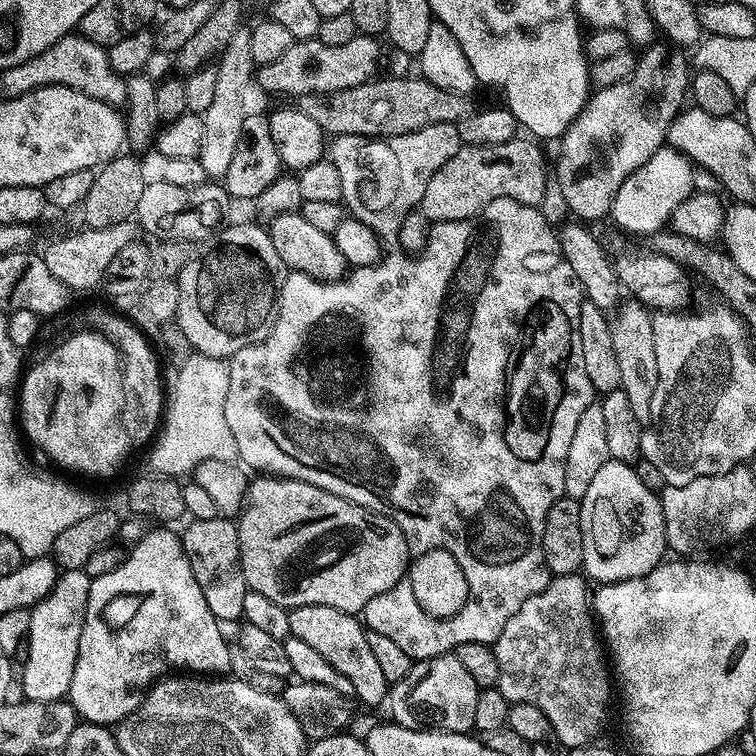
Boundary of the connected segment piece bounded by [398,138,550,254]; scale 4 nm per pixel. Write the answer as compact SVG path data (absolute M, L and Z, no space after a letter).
M517 138L511 140L510 142L502 142L498 146L474 146L473 144L463 145L460 149L457 150L457 153L454 154L441 169L434 174L434 178L430 178L430 182L426 182L426 191L422 194L420 203L416 205L415 209L408 213L403 220L399 221L398 228L400 228L400 244L399 247L403 249L404 252L408 254L416 254L421 251L422 248L422 238L420 240L420 235L424 232L424 227L433 226L436 224L450 223L452 221L466 221L472 219L473 216L479 216L483 212L486 206L490 206L490 202L494 202L498 198L510 198L515 202L515 204L531 204L533 206L538 205L542 202L542 196L546 191L546 184L550 177L550 164L544 161L544 152L539 148L541 145L539 143L533 142L531 139L523 140L523 138Z

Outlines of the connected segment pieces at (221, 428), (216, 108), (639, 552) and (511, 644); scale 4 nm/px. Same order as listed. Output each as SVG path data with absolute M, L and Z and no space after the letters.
M192 354L179 365L176 381L166 396L162 427L152 448L153 473L184 478L210 458L236 460L236 443L230 426L226 426L226 390L230 390L228 360L218 356Z
M242 28L237 29L226 50L218 57L218 82L214 89L214 99L210 101L210 107L202 113L202 146L199 158L202 170L206 170L209 178L222 178L226 170L230 170L234 150L238 150L238 138L242 138L242 122L265 111L266 93L256 84L257 67L254 58L250 58L248 32Z
M609 460L606 466L602 466L594 482L590 482L590 490L586 490L586 494L580 499L580 513L584 551L583 571L589 577L592 575L596 582L617 584L620 580L633 580L645 576L665 559L664 511L660 505L660 497L657 493L646 490L646 486L642 486L642 481L638 478L633 465Z
M580 574L552 576L547 586L524 603L514 618L510 618L510 622L506 622L494 645L498 658L500 693L512 704L536 706L548 719L551 735L557 736L565 749L581 748L599 737L596 735L608 716L608 695L614 692L606 652L590 611L590 588L588 592L583 579L585 577Z

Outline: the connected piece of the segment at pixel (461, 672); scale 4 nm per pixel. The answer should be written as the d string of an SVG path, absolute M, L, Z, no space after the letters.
M455 654L435 656L415 661L410 674L391 685L386 708L392 711L391 719L404 728L468 734L474 729L474 710L480 691Z

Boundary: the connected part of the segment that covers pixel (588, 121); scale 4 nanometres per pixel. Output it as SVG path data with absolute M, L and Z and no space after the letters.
M653 42L639 53L634 74L630 74L626 82L593 91L584 109L576 116L576 121L559 137L560 157L556 164L554 160L554 177L562 186L571 215L581 221L600 220L611 213L618 186L635 168L652 158L659 148L665 147L668 126L685 107L690 92L690 67L684 57L687 56L685 49L671 42L660 43L664 44Z

